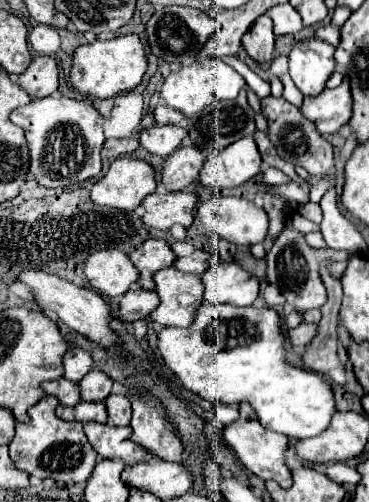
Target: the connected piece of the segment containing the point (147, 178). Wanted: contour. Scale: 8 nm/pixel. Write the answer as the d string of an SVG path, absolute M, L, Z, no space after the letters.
M117 158L107 174L91 188L93 204L111 206L117 210L135 210L141 200L155 192L153 168L135 158Z

